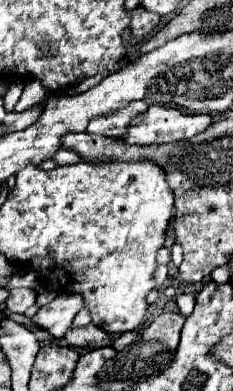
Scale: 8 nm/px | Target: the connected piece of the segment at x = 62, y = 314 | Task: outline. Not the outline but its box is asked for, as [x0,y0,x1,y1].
[33,294,83,338]

